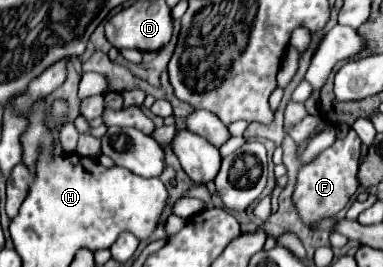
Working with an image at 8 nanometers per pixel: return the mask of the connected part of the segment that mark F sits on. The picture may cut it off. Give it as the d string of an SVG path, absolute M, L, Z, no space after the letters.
M350 130L344 138L336 140L328 150L324 150L312 164L302 166L294 190L294 204L298 208L300 218L306 224L312 224L322 218L332 218L348 204L348 200L358 188L356 180L358 160L360 160L360 138L358 134L354 134L354 130Z

